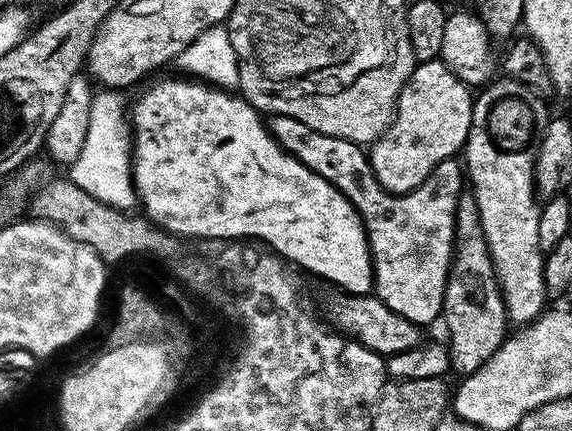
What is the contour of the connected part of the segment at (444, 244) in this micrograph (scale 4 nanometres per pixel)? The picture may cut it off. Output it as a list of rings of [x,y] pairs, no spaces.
[[[271,115],[266,125],[272,133],[272,138],[287,154],[292,154],[303,166],[322,176],[335,190],[341,190],[345,200],[360,215],[364,231],[368,234],[368,250],[372,254],[372,285],[375,297],[380,298],[386,308],[398,312],[398,316],[406,316],[406,320],[418,327],[427,327],[427,322],[432,322],[435,318],[437,321],[444,308],[444,289],[448,283],[448,271],[452,264],[456,241],[456,205],[466,188],[465,167],[456,158],[447,158],[432,169],[430,176],[426,176],[426,180],[422,180],[418,188],[405,194],[390,194],[377,187],[365,147],[357,146],[350,140],[314,132],[314,128],[290,116]]]

